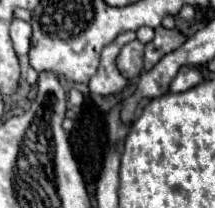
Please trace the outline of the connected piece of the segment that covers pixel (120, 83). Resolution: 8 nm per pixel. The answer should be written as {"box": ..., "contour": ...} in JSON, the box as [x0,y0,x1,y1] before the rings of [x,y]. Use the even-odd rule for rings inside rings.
{"box":[89,32,135,96],"contour":[[[123,32],[119,34],[107,48],[103,48],[101,54],[101,64],[97,74],[91,78],[89,82],[89,92],[91,94],[99,94],[99,96],[111,96],[111,94],[119,94],[127,80],[121,76],[121,72],[115,66],[115,58],[119,54],[119,50],[127,44],[135,40],[135,32]]]}

